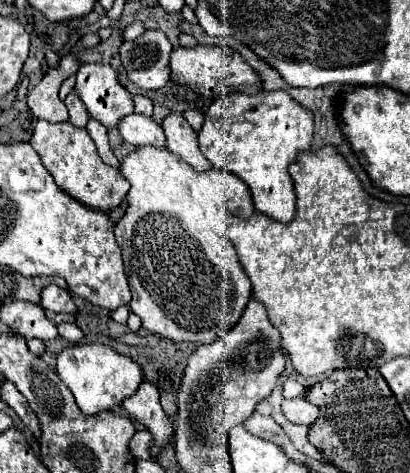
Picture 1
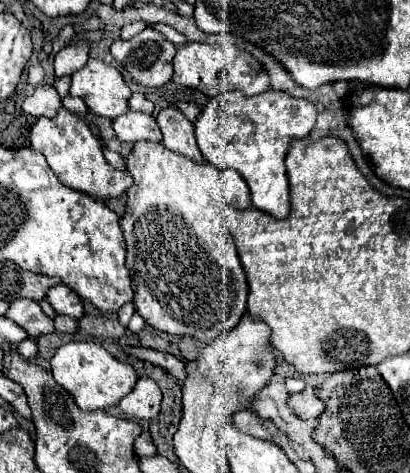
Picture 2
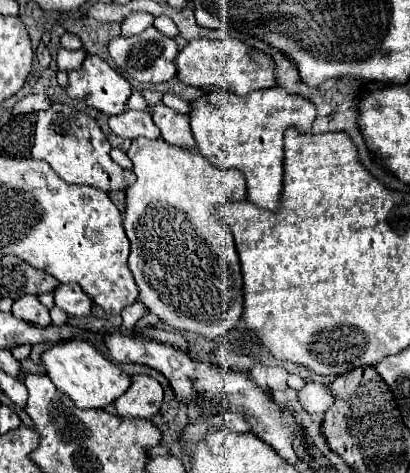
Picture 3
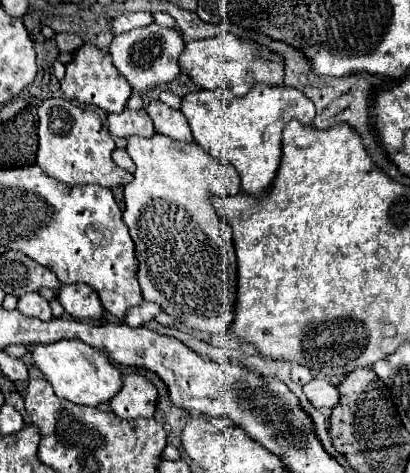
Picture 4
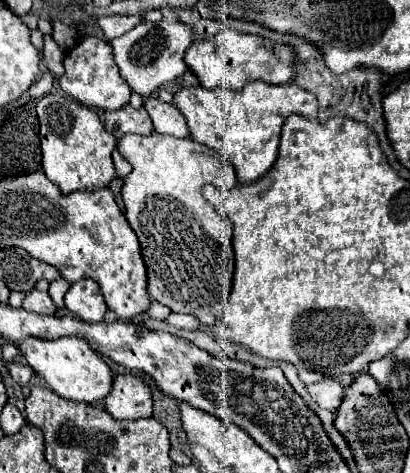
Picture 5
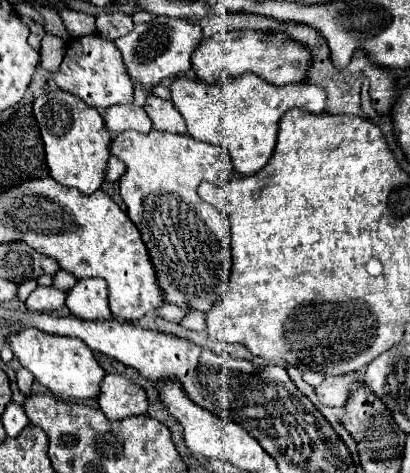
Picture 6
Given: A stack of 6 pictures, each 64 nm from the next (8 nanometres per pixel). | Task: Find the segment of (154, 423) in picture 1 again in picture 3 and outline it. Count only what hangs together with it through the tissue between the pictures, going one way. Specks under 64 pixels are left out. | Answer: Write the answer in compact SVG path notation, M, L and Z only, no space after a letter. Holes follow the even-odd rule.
M132 376L132 384L114 406L122 418L152 418L162 404L162 386L150 376Z

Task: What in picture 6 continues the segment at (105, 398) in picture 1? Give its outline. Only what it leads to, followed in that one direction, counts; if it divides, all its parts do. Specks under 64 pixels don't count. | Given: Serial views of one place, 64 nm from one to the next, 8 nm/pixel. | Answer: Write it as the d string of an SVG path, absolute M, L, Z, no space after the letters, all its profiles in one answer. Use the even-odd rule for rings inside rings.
M24 328L10 334L8 344L20 364L34 374L34 378L46 386L52 394L64 400L88 400L100 394L100 384L104 378L104 368L94 358L94 352L78 338L64 338L40 332L36 328Z

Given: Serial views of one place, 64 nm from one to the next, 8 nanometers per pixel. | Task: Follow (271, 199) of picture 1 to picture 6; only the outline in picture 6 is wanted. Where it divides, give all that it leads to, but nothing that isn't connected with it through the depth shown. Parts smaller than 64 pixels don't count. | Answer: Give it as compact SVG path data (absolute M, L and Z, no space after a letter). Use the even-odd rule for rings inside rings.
M244 74L228 84L202 84L198 80L176 78L172 84L172 104L186 120L188 134L200 142L224 148L234 164L236 174L252 176L272 158L278 134L278 122L290 108L320 114L324 108L324 92L310 84L274 86L256 74Z

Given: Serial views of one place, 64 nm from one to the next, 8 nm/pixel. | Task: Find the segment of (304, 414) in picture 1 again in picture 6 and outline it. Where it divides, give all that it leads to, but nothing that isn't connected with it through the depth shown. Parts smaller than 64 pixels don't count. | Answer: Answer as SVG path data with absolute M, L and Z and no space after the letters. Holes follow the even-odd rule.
M360 374L328 376L320 386L314 388L314 392L324 406L344 406L350 392L354 392L360 384Z

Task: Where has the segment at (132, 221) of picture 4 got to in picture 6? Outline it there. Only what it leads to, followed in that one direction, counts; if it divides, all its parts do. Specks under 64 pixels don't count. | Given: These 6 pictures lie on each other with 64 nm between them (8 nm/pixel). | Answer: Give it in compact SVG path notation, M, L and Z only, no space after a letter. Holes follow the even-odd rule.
M122 132L112 140L112 154L118 156L126 164L126 174L120 178L120 196L126 204L128 218L140 230L142 242L148 248L150 262L156 270L158 288L164 294L164 302L176 304L180 308L192 308L200 312L208 312L218 298L224 296L230 282L232 268L232 248L230 248L230 220L224 218L212 204L204 202L198 196L200 182L214 182L224 186L230 182L234 174L234 166L230 156L220 146L210 146L206 142L198 142L192 136L156 132L148 134L138 132Z

